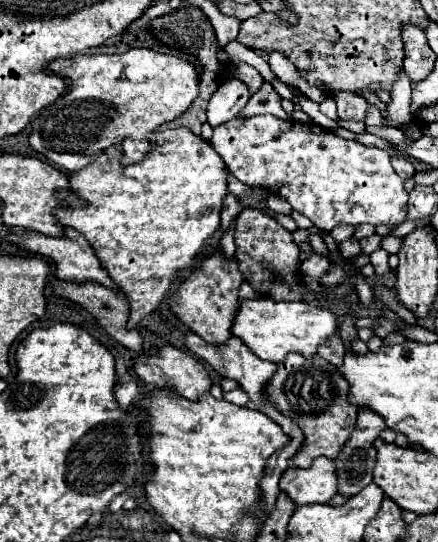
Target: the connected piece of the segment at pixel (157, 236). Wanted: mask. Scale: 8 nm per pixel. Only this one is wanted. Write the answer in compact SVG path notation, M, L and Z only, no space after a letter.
M185 127L151 133L151 151L141 163L123 167L119 157L121 153L109 147L107 151L99 153L95 161L85 169L71 173L69 189L87 205L77 209L57 205L55 219L59 225L67 225L83 233L87 243L97 253L103 269L109 273L113 283L123 289L129 301L127 329L135 329L135 325L163 301L175 273L187 269L203 251L207 239L217 231L219 209L223 197L227 195L227 167L223 159L213 151L211 143L203 141L199 135L193 135Z

